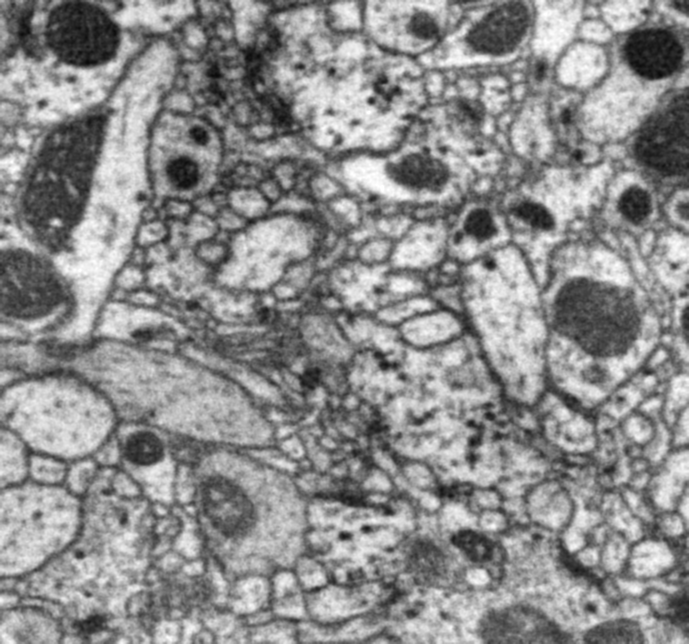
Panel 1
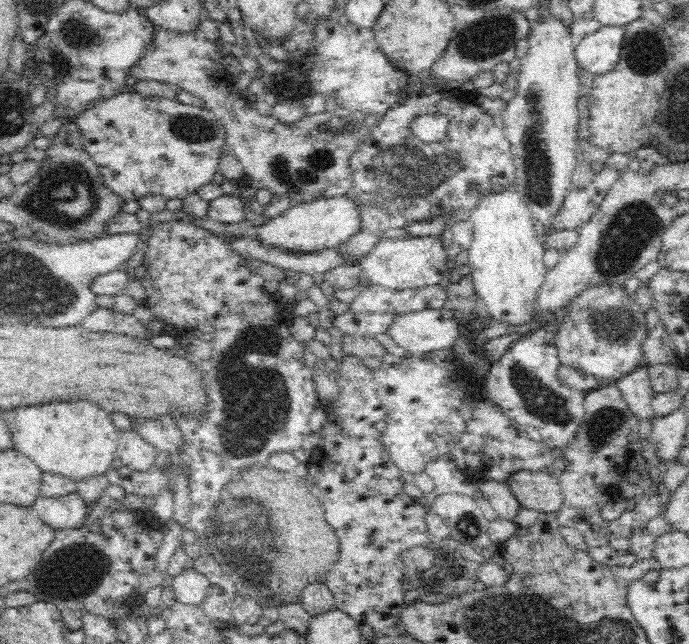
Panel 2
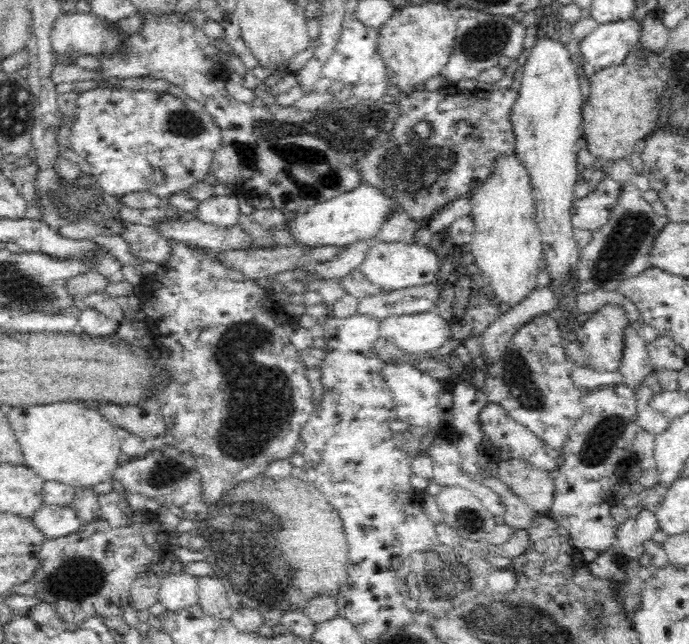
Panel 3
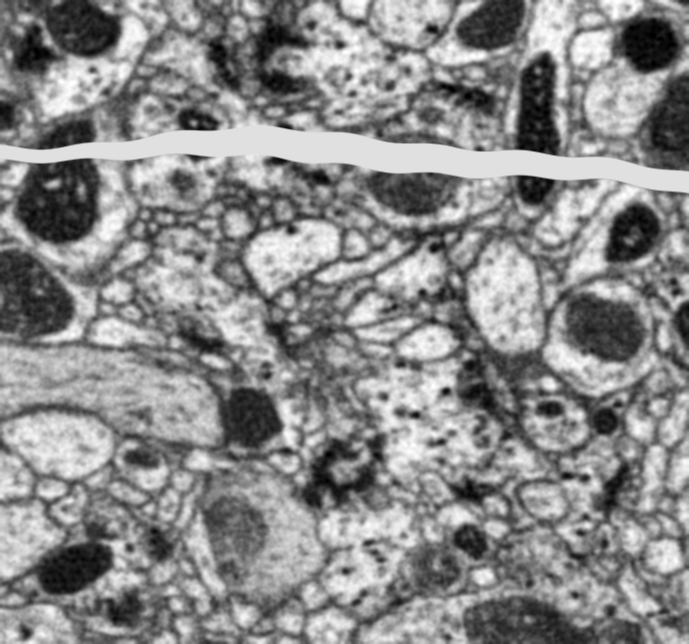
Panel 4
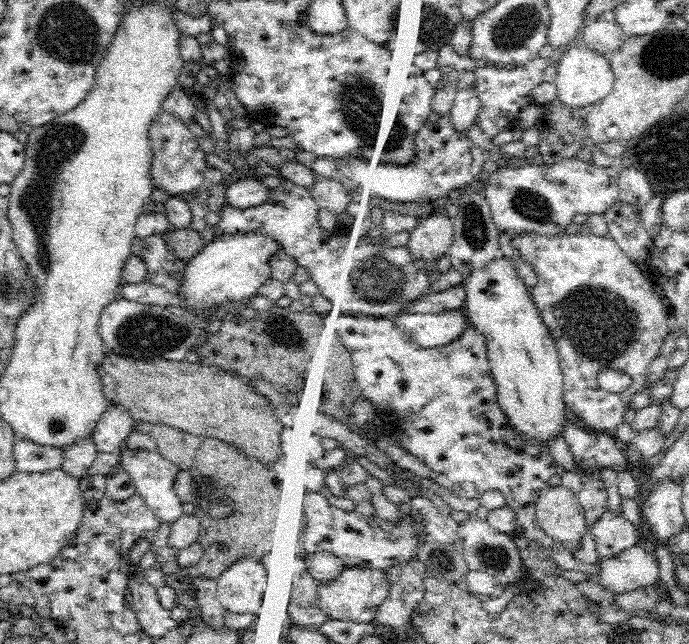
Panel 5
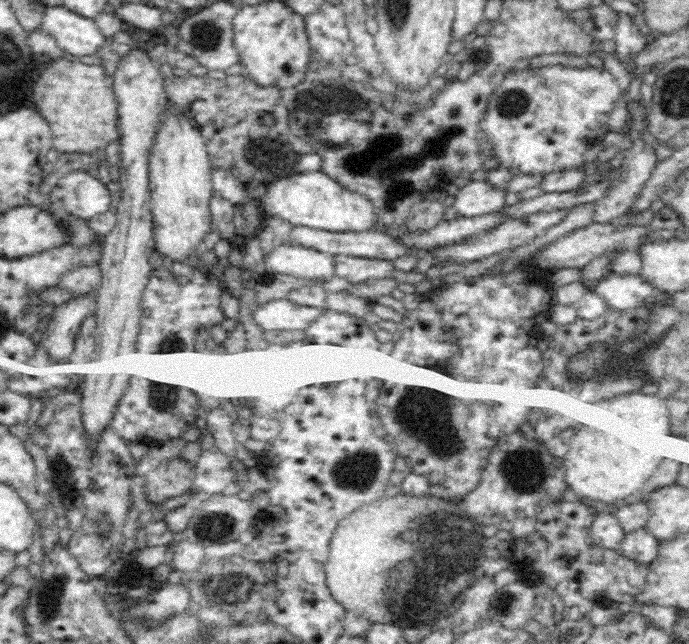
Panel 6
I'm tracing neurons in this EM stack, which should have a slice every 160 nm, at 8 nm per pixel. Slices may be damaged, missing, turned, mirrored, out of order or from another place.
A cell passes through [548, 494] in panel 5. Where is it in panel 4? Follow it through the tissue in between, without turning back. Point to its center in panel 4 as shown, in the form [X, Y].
[545, 501]

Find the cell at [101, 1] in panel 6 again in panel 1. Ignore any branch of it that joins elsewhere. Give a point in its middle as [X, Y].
[628, 10]

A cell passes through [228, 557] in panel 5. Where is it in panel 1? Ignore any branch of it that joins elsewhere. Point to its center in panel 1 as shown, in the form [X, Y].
[255, 518]

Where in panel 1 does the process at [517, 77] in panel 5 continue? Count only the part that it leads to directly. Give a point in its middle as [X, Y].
[495, 98]

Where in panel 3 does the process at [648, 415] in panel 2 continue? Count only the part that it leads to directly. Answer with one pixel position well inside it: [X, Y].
[635, 365]

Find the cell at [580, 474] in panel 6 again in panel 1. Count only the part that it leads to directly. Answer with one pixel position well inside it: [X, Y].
[58, 416]

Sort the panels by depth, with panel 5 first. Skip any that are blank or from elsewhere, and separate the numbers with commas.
5, 1, 4, 2, 3, 6

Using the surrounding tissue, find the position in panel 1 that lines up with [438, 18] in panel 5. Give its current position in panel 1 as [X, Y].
[430, 16]

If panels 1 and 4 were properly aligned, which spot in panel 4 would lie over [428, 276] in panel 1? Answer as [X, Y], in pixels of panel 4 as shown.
[427, 291]

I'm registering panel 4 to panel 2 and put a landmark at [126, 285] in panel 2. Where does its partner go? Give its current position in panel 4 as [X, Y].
[125, 297]

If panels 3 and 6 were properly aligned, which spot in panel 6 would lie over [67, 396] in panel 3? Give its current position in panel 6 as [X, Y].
[622, 387]

